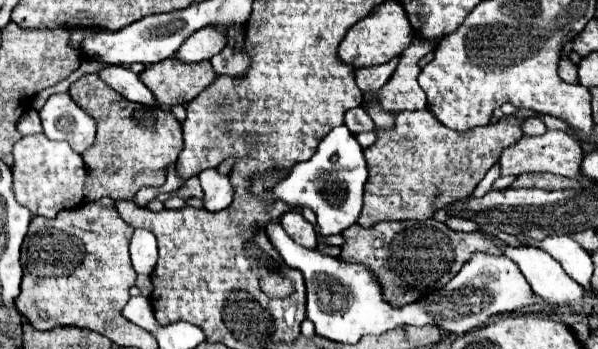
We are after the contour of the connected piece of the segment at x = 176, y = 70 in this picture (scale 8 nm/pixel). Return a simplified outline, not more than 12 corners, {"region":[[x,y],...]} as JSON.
{"region":[[175,58],[139,78],[159,104],[191,102],[215,78],[209,60]]}

